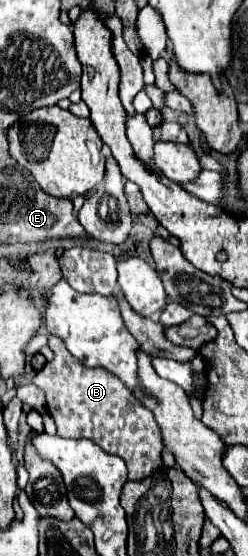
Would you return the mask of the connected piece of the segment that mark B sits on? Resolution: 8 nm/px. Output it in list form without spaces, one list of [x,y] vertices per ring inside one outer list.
[[[49,336],[49,348],[55,352],[55,358],[37,372],[33,382],[47,394],[47,410],[57,424],[57,434],[63,438],[89,438],[107,454],[123,458],[129,480],[143,480],[161,468],[161,452],[165,446],[153,412],[149,412],[111,372],[81,366],[57,336]]]

